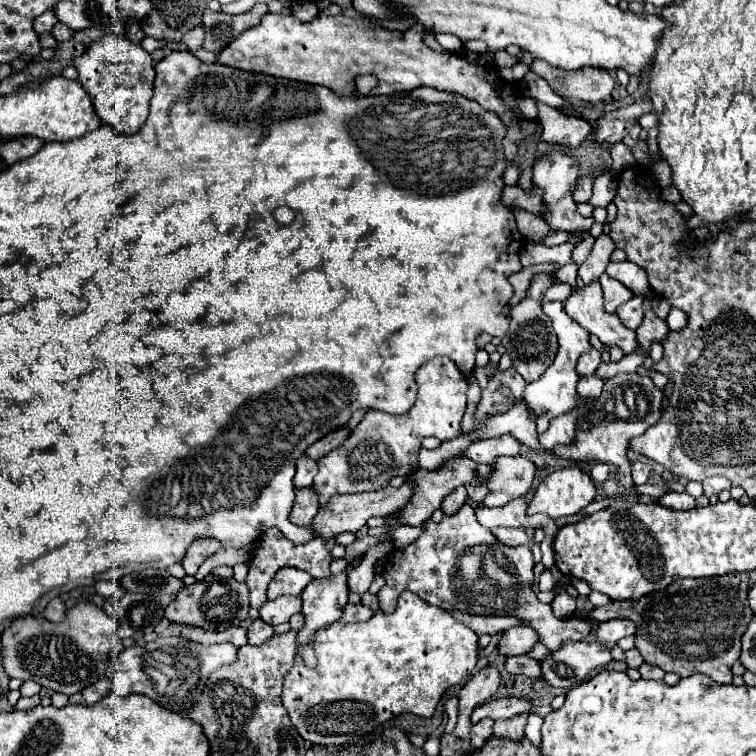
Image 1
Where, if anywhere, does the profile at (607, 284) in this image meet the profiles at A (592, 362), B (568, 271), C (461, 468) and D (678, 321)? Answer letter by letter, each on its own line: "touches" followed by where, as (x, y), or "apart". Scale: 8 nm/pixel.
A: apart
B: apart
C: apart
D: apart

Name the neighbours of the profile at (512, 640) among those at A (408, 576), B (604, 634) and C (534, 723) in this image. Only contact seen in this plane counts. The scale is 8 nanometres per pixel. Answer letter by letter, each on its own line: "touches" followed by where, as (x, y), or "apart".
A: touches (535, 631)
B: apart
C: apart

